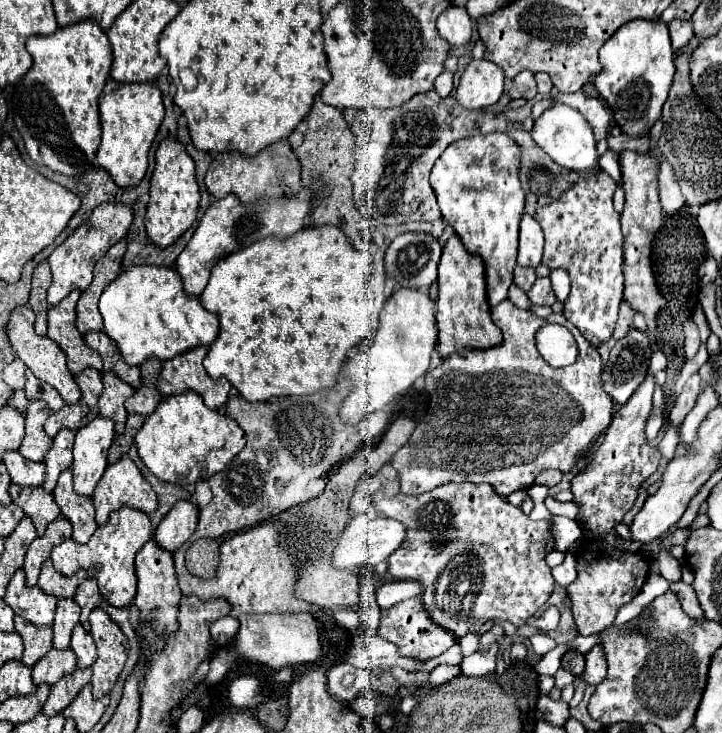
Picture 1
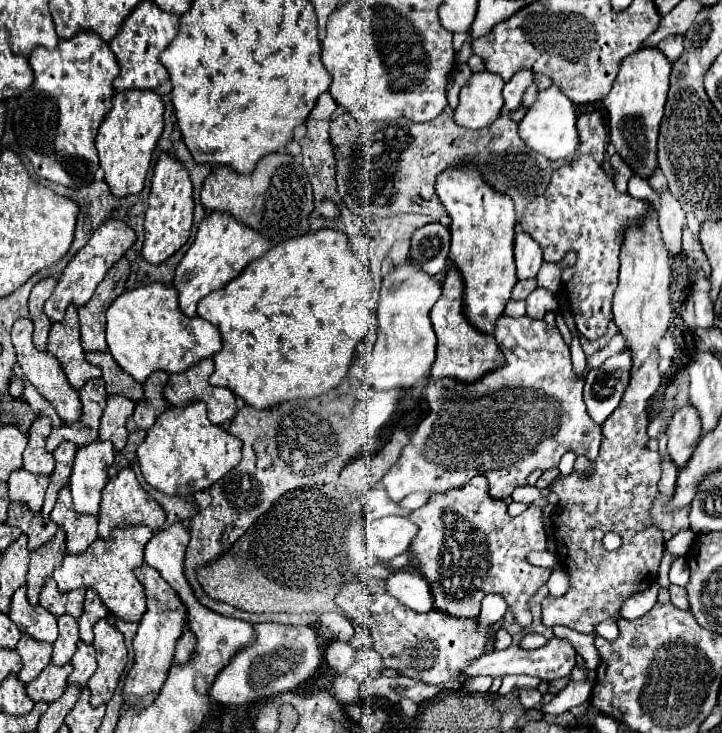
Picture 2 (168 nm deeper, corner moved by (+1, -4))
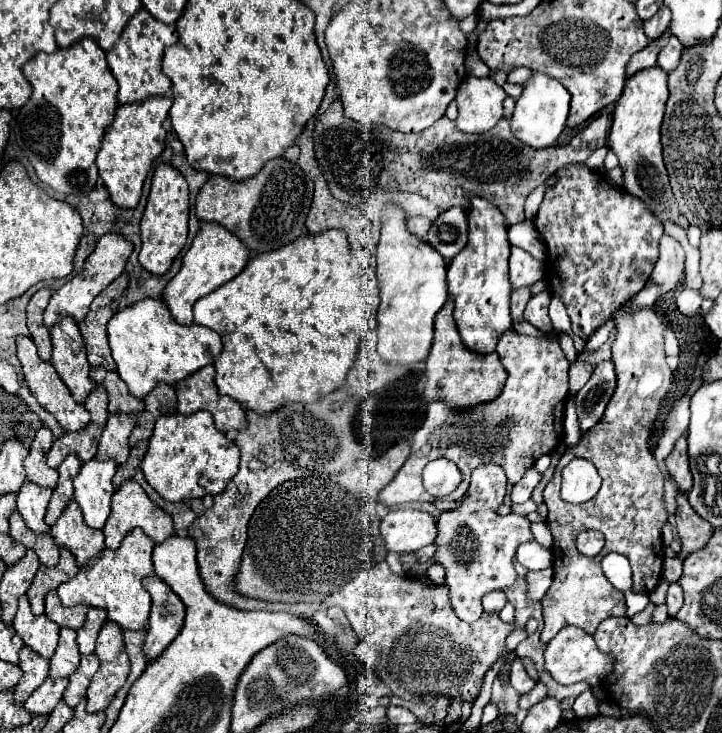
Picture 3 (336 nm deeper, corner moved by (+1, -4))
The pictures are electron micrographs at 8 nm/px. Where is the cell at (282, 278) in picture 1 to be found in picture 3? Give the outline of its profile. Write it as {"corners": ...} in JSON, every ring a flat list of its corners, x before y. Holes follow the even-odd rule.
{"corners":[[328,229,324,233,316,233,316,235,306,235,300,237,276,251,270,253,260,253,254,259,248,261,248,265,244,267,244,271,240,275,236,275,234,279,230,279,228,283,224,283,224,287,218,287,214,293,198,299,194,303,194,323,210,327,212,331,216,331,222,337,224,349,220,353,220,357,214,361,216,367,216,385,218,391,222,395,228,395,232,399,236,399,238,403,242,403,246,409,252,409,256,413,270,413,276,411,280,407,284,407,286,403,314,403,322,397,326,397,328,393,332,393,334,389,344,385,346,373,352,367,356,353,358,353,358,345,360,341,368,335,368,331,372,329,372,325,376,325,376,311,378,311,378,295,366,295,366,289,362,289,362,265,358,263,358,259,352,255,346,233,340,229]]}

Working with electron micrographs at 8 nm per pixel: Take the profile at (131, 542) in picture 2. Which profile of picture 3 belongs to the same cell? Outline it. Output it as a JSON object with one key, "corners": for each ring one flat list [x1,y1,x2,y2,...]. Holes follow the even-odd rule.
{"corners":[[134,529,124,537,122,545,112,551,104,549,100,551,86,567,78,571,78,575,58,587,58,597,64,607,76,607,76,605,88,605,88,607,98,607,106,609,108,619,118,623,122,629,128,631,140,631,148,625,148,615,150,615,150,595,142,587,142,579,146,575,154,573,152,567,152,549,154,543,144,531]]}

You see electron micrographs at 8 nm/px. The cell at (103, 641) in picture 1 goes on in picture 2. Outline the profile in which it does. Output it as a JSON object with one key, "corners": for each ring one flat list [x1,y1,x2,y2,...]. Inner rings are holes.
{"corners":[[100,619,94,625,94,643,92,645,98,655,98,669,90,677,88,689,92,691,90,705,98,707,98,705,110,701,128,659,126,659,126,645,124,645,122,633,106,619]]}

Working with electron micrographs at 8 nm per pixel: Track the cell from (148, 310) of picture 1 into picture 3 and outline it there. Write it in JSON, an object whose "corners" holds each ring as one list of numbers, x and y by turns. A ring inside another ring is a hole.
{"corners":[[144,299,118,311,108,323,108,339,116,371,138,399,146,397,158,383,176,385,198,369,216,361,222,339,216,331,202,325,180,325,172,319,162,299]]}

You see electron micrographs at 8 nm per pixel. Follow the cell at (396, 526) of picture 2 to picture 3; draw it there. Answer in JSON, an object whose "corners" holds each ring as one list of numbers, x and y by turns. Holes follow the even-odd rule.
{"corners":[[396,509,382,519,380,531,390,551,412,553,434,543,436,515,418,509]]}

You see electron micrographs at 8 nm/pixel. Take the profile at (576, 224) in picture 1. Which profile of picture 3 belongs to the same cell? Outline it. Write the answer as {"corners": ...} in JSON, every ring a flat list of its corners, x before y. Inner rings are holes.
{"corners":[[582,163,558,171,558,183,546,189,534,219,546,243,546,283,568,311,572,331,588,339,650,279,658,259,662,223,622,187,610,185,602,173]]}

